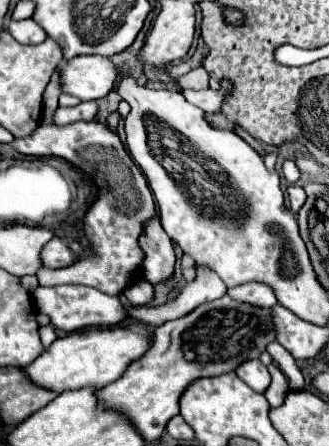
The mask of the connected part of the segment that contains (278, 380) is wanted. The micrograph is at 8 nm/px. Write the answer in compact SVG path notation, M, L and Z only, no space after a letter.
M275 363L269 365L269 373L271 373L271 385L265 391L265 397L267 397L271 407L279 407L285 401L285 395L289 391L287 377L279 371L279 367Z

